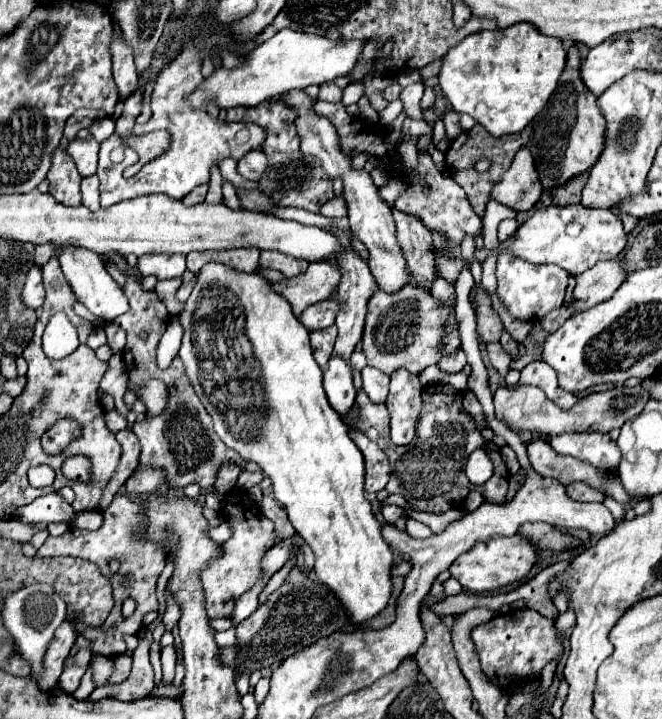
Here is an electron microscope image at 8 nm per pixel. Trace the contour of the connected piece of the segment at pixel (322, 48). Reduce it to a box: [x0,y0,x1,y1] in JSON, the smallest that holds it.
[189,30,365,108]

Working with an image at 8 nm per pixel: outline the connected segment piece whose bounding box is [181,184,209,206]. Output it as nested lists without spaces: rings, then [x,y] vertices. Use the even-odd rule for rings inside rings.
[[[207,184],[205,186],[197,186],[193,192],[189,192],[181,202],[185,204],[185,206],[195,206],[195,204],[201,204],[203,200],[205,200],[205,196],[207,196]]]

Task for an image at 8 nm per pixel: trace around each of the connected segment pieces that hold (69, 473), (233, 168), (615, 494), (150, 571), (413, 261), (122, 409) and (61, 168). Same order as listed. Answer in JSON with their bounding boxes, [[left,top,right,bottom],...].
[[63,456,89,480],[219,158,259,190],[529,440,631,504],[37,496,167,656],[393,208,435,290],[99,354,131,418],[47,148,81,206]]

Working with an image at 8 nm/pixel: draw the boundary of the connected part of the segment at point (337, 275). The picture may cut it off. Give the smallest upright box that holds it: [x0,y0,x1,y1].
[275,262,341,314]

